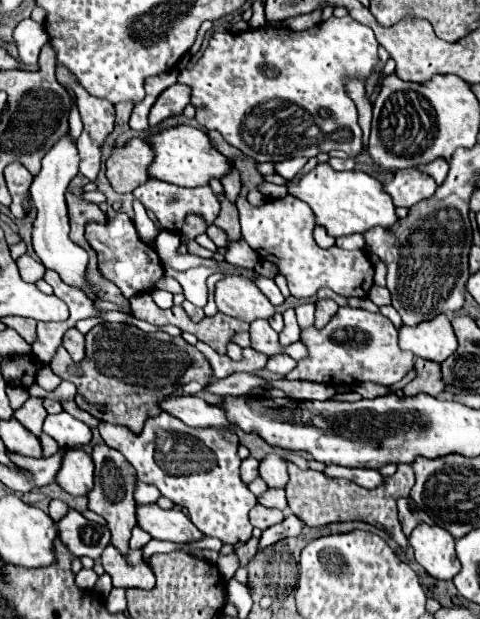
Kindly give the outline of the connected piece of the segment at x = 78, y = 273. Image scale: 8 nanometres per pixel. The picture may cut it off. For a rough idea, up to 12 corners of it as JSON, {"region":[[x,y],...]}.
{"region":[[61,137],[33,179],[31,243],[63,283],[99,299],[89,255],[69,239],[65,191],[79,173],[73,137]]}

